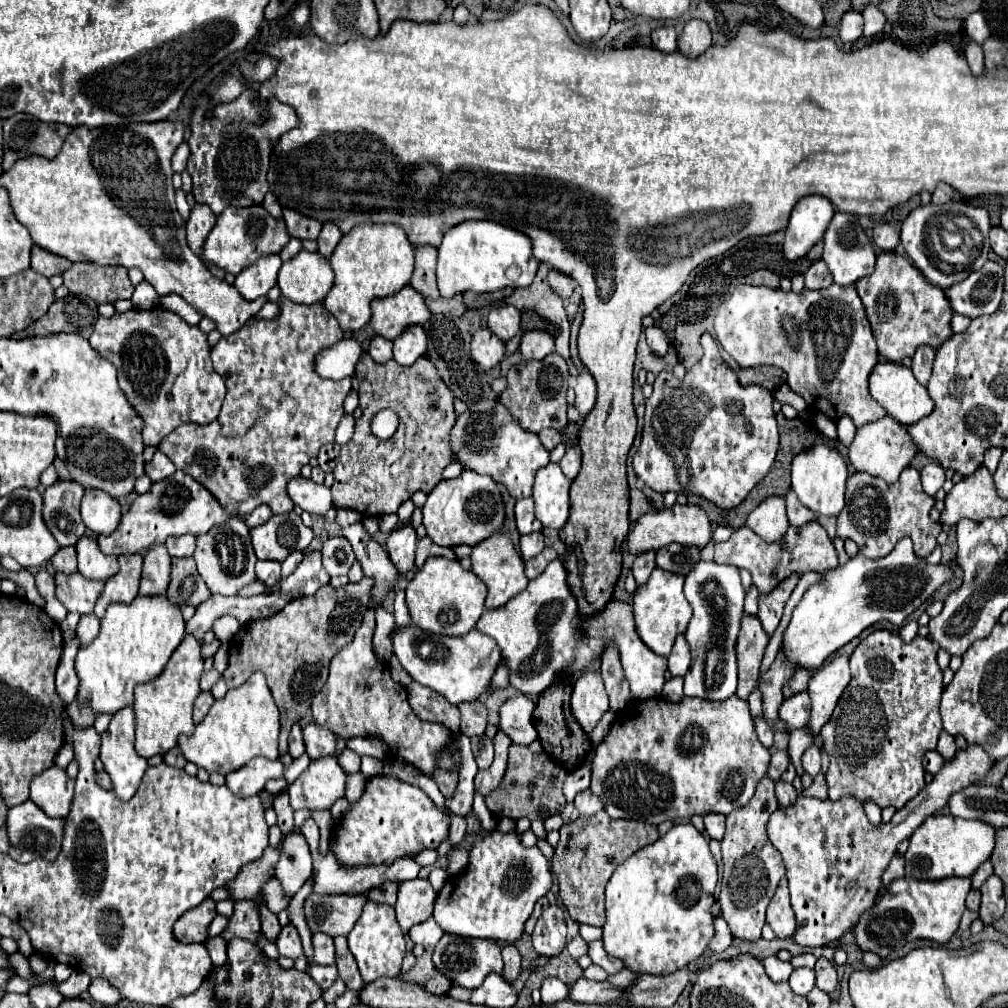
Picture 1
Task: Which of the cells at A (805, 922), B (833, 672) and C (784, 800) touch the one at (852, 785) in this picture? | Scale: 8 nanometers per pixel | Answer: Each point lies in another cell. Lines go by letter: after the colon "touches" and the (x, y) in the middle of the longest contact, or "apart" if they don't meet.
A: touches (846, 796)
B: touches (840, 696)
C: apart

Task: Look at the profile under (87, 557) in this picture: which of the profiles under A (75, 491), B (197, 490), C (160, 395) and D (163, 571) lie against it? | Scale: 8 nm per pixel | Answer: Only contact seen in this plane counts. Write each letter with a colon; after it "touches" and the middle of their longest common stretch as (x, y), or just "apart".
A: touches (79, 539)
B: touches (101, 550)
C: apart
D: apart

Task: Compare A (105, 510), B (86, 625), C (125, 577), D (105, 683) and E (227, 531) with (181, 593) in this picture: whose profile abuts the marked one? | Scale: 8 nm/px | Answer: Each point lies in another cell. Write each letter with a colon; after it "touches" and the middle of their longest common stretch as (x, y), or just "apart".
A: apart
B: apart
C: apart
D: touches (171, 602)
E: touches (200, 576)

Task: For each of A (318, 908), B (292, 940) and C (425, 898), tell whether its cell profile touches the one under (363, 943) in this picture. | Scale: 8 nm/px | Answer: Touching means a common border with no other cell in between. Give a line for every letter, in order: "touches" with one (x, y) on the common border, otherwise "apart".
A: touches (357, 919)
B: apart
C: touches (397, 921)

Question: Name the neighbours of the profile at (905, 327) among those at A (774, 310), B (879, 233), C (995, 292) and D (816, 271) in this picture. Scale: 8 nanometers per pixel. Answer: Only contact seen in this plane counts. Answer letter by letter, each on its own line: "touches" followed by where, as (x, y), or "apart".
A: touches (868, 321)
B: touches (885, 250)
C: touches (949, 301)
D: apart

